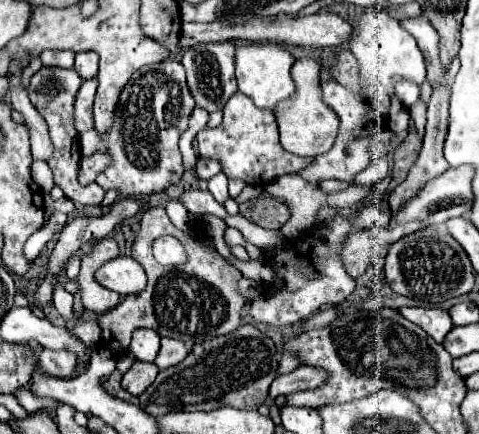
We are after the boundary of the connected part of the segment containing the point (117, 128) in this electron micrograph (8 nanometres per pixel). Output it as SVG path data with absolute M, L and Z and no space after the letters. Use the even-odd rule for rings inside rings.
M162 61L138 69L120 95L120 105L108 135L98 135L96 129L80 133L80 147L84 155L96 153L100 147L112 155L112 165L98 175L96 183L106 191L116 189L124 199L162 193L170 185L178 187L184 175L178 139L186 131L194 107L196 101L186 85L180 61Z

